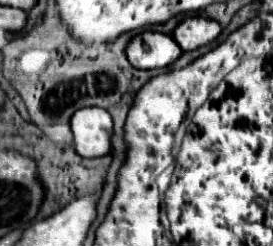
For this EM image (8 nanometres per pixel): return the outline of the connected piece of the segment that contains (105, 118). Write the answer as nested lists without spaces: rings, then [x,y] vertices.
[[[100,107],[78,109],[72,119],[74,149],[80,157],[102,157],[110,151],[112,117]]]

